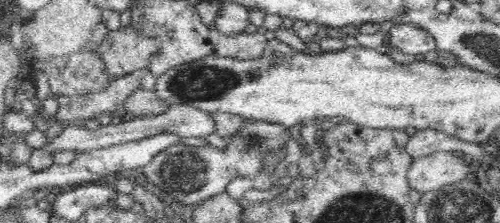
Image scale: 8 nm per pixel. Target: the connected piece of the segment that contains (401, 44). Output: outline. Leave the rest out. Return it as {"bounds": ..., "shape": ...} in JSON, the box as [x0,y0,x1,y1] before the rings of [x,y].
{"bounds":[388,25,437,58],"shape":[[[396,25],[390,29],[388,35],[390,36],[388,45],[394,51],[406,53],[406,55],[421,58],[424,54],[437,50],[435,41],[428,36],[428,33],[412,28],[412,26]]]}

